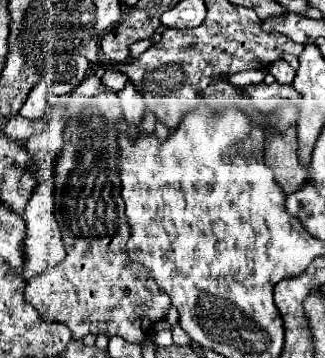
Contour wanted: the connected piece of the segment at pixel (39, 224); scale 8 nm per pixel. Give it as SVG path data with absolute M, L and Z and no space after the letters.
M41 183L33 197L29 199L27 207L25 207L25 213L23 213L23 221L27 225L27 237L23 241L23 247L25 247L25 273L23 273L23 279L31 279L51 267L55 267L57 263L63 261L65 257L65 247L63 247L63 241L61 241L61 229L59 229L59 223L53 215L53 193L51 193L51 185L49 183Z

